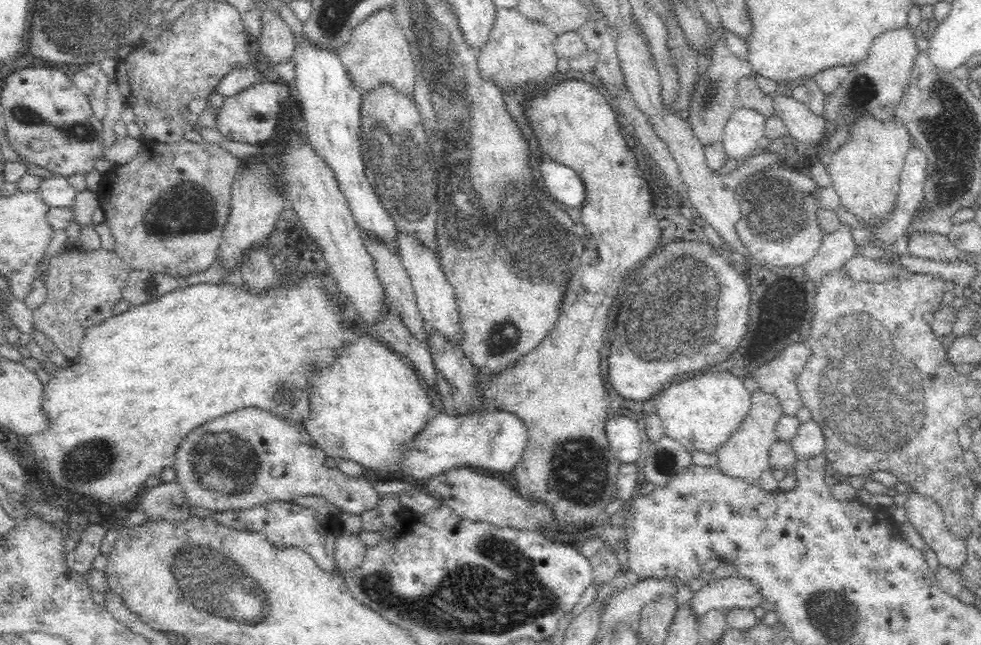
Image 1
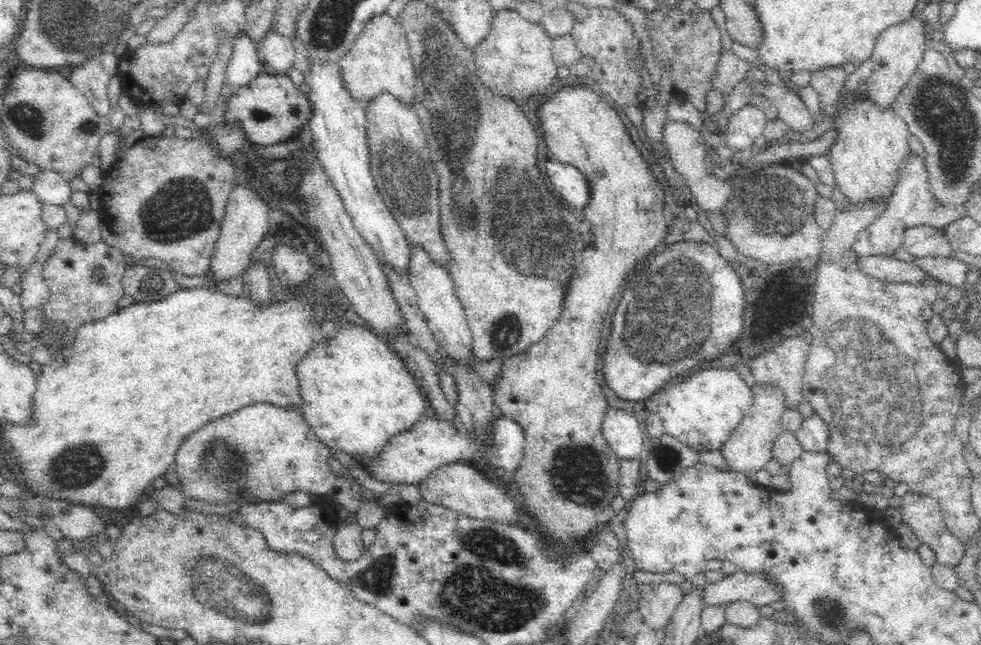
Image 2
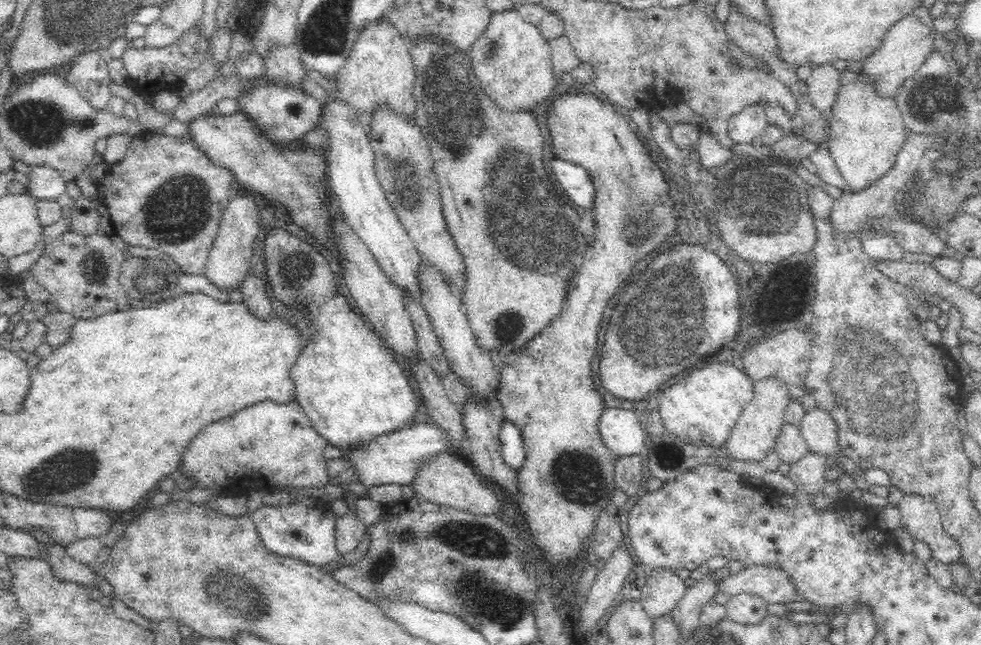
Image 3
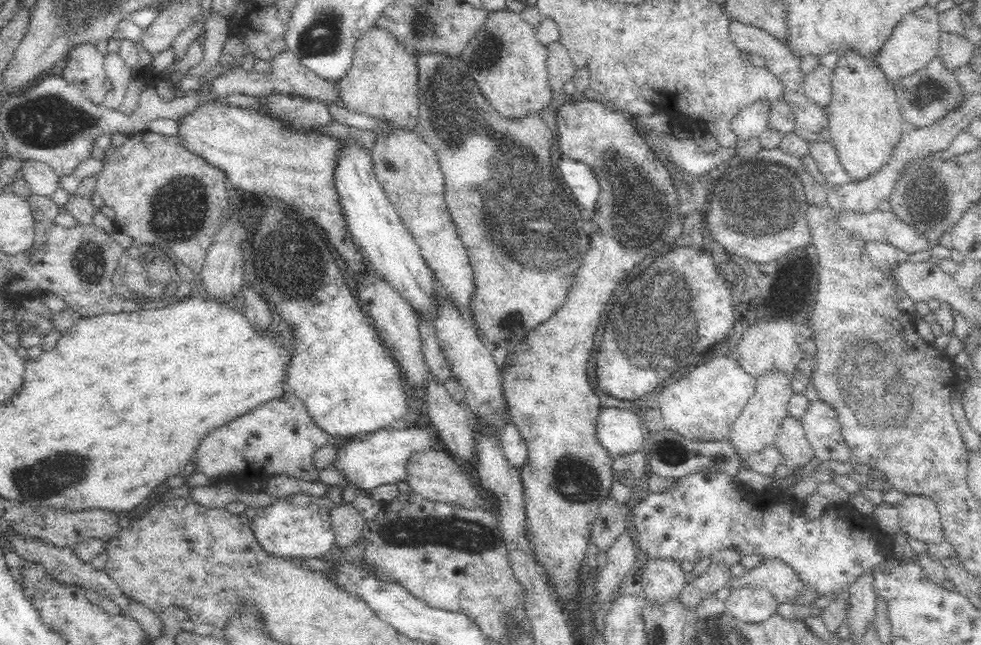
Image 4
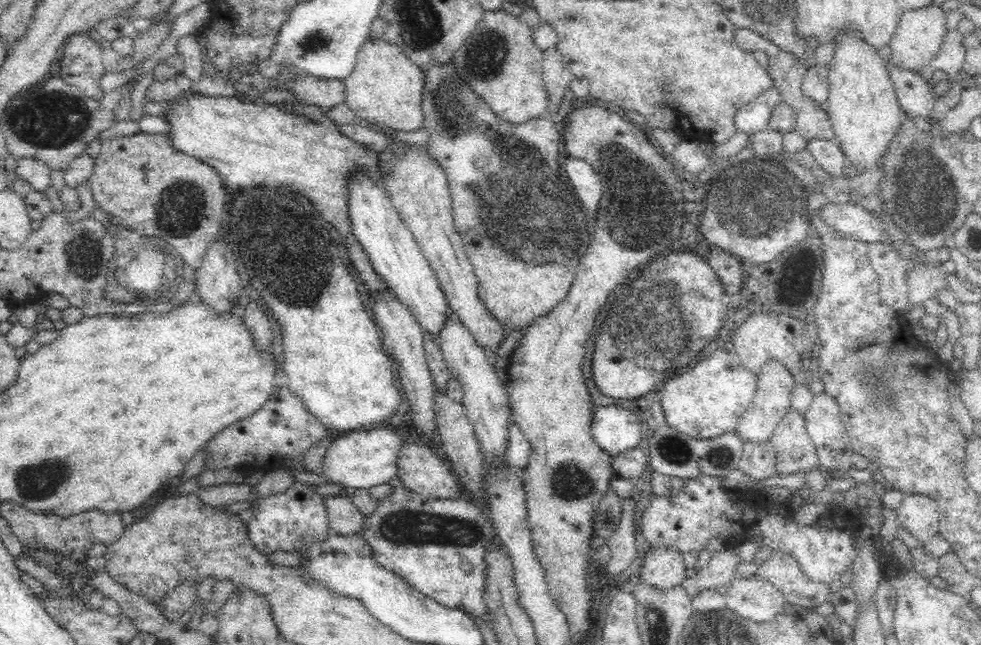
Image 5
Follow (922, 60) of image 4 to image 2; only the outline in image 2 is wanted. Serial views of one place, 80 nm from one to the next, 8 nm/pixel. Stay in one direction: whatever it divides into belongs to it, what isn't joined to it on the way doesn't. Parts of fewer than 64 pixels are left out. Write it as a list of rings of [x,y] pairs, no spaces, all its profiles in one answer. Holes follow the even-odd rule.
[[[923,12],[917,15],[914,13],[907,20],[893,24],[881,33],[872,56],[857,65],[854,72],[848,75],[841,94],[846,90],[855,90],[859,94],[869,96],[880,106],[892,104],[892,101],[900,94],[902,87],[916,72],[924,58],[924,53],[928,50],[927,22],[922,20],[922,14]]]

